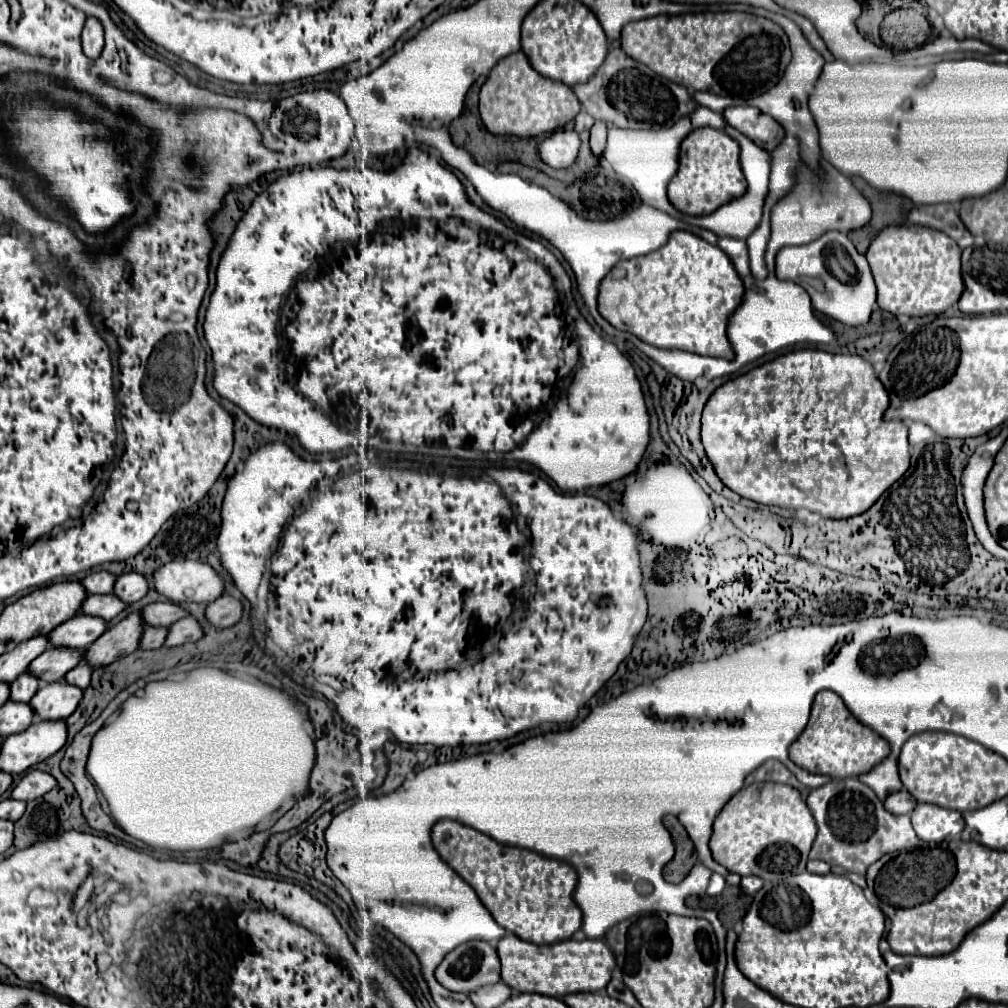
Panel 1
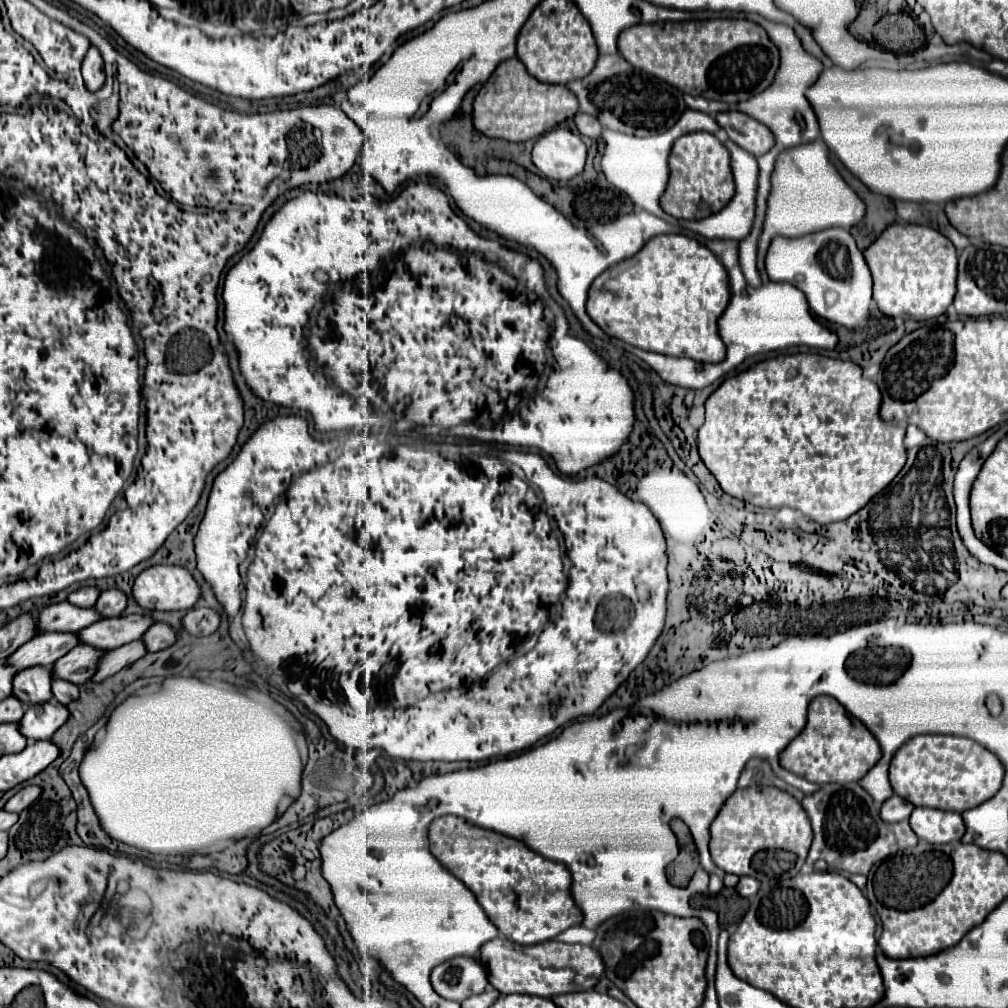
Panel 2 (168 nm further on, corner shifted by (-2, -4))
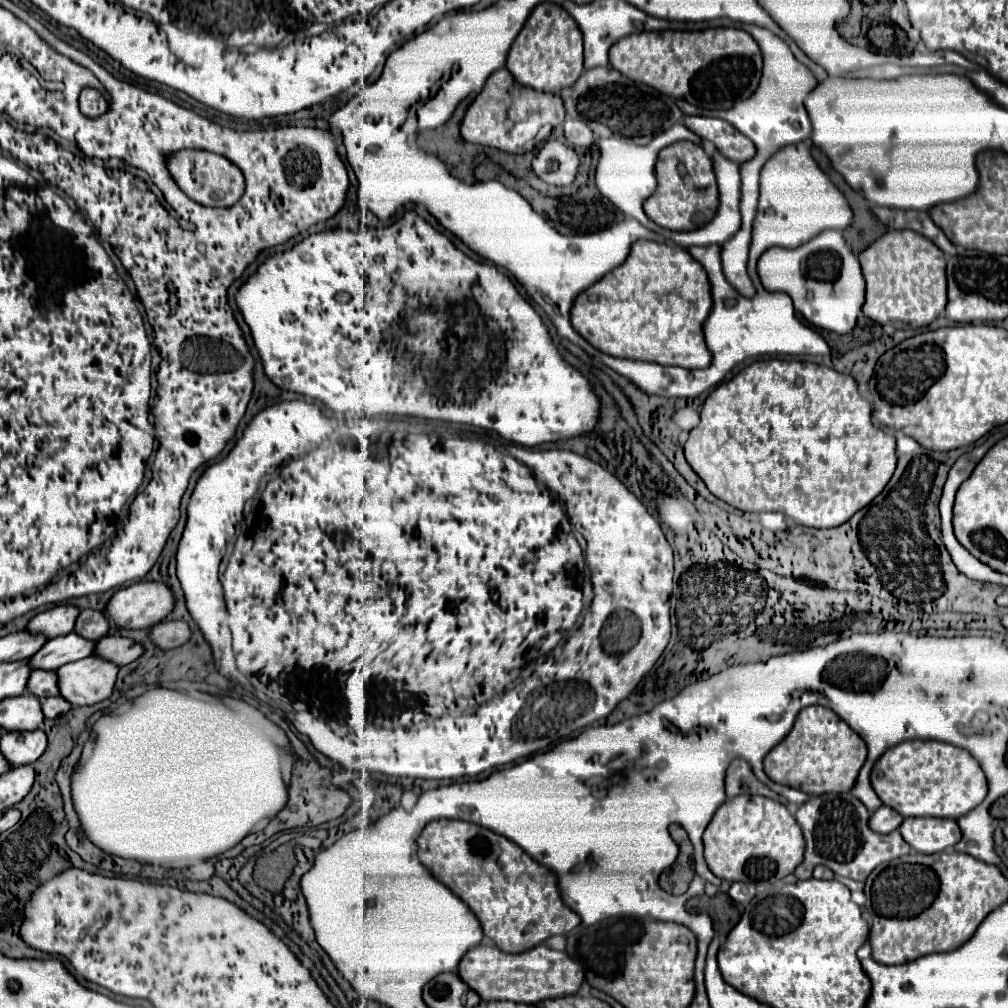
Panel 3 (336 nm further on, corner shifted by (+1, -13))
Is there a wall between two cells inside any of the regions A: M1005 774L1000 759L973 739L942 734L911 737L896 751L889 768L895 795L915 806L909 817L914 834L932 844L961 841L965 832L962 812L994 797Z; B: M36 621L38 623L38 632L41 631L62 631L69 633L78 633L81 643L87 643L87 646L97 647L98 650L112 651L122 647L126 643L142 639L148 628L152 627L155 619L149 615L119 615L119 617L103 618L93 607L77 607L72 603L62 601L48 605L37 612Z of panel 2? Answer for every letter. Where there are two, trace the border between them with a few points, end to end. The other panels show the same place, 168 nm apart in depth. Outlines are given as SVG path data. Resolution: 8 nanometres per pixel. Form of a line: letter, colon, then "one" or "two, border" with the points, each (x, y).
A: two, border (915, 807), (919, 805), (927, 806), (961, 813)
B: two, border (102, 618), (85, 626), (78, 633)

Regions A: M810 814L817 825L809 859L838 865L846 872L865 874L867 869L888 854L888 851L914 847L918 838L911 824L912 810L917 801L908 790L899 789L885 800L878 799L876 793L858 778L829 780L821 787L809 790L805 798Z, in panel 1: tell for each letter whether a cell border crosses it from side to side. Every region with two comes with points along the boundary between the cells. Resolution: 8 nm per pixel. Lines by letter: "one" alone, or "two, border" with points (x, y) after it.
A: two, border (883, 800), (882, 804), (889, 812), (893, 814), (910, 814)

